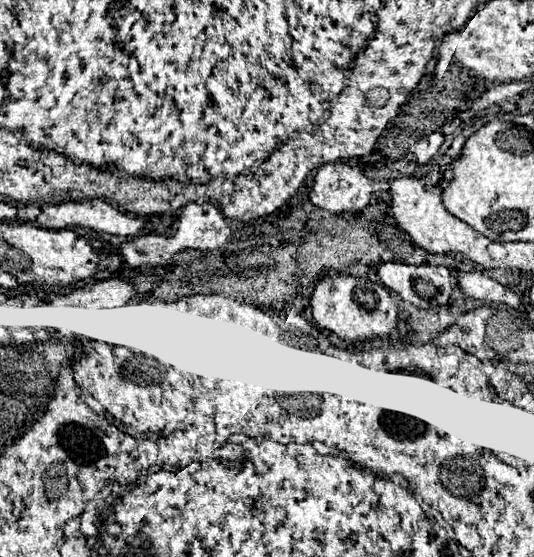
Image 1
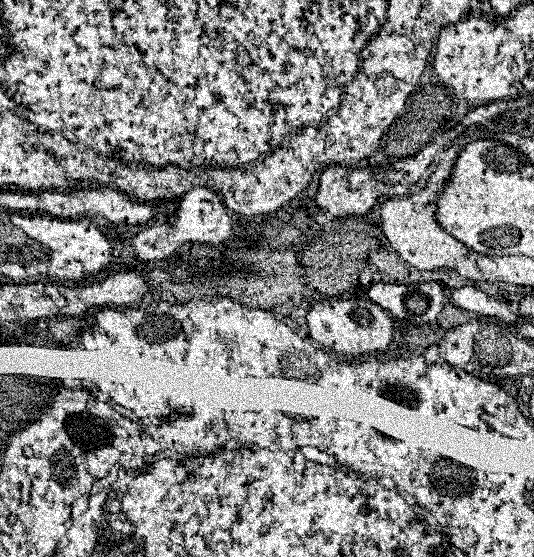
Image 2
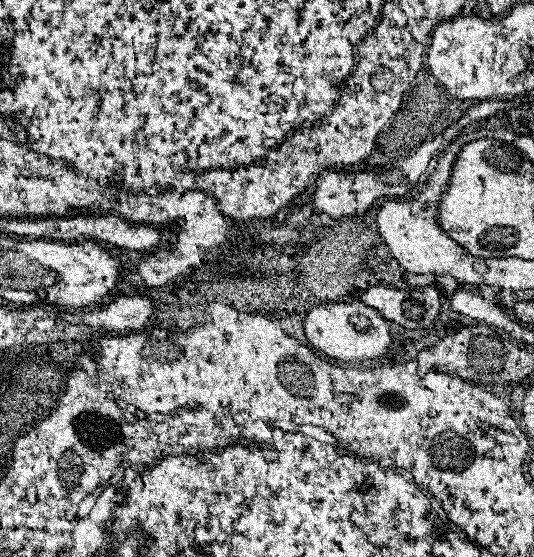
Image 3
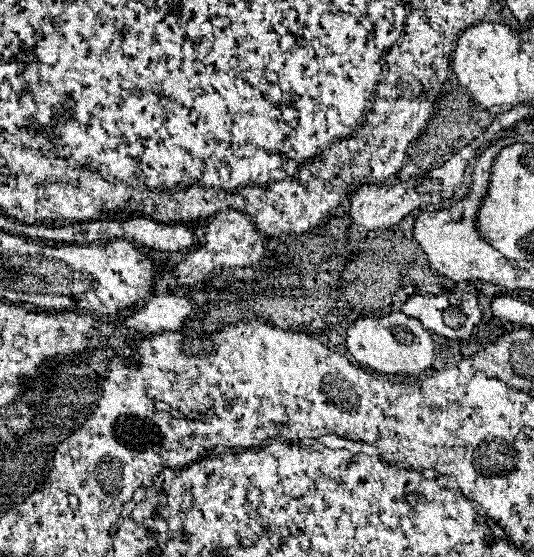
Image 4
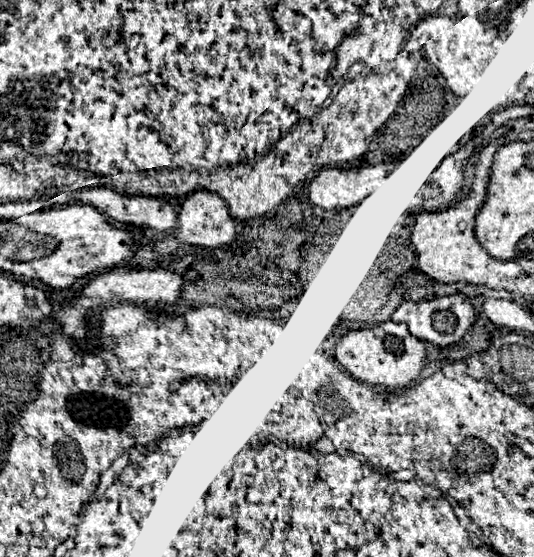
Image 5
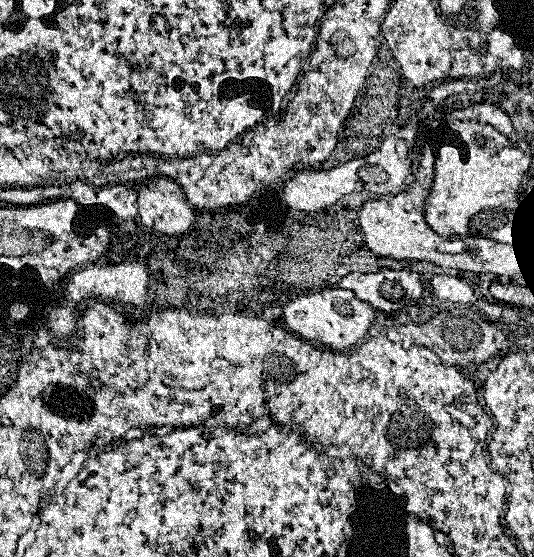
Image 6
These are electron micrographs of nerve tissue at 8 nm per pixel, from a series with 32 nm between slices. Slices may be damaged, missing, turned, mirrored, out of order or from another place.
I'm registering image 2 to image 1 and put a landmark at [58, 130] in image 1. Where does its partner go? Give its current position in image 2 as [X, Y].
[63, 113]

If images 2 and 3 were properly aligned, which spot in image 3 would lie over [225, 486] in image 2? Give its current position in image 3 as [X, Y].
[232, 479]

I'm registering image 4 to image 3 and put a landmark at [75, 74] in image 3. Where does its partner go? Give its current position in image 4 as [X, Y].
[96, 76]

